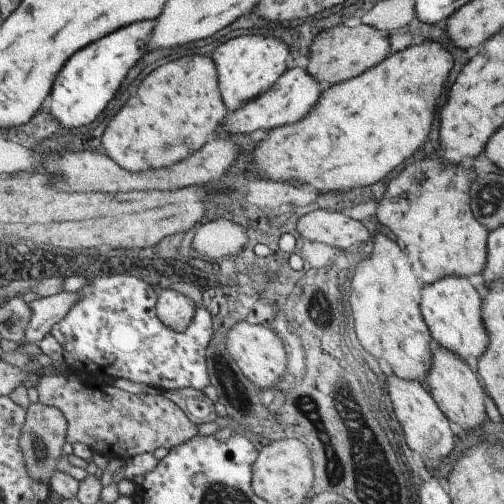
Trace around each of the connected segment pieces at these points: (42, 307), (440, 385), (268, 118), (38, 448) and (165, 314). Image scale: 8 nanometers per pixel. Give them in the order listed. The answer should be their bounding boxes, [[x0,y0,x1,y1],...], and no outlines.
[[26,291,83,344],[426,341,488,430],[224,66,321,134],[21,400,69,484],[159,289,199,332]]

